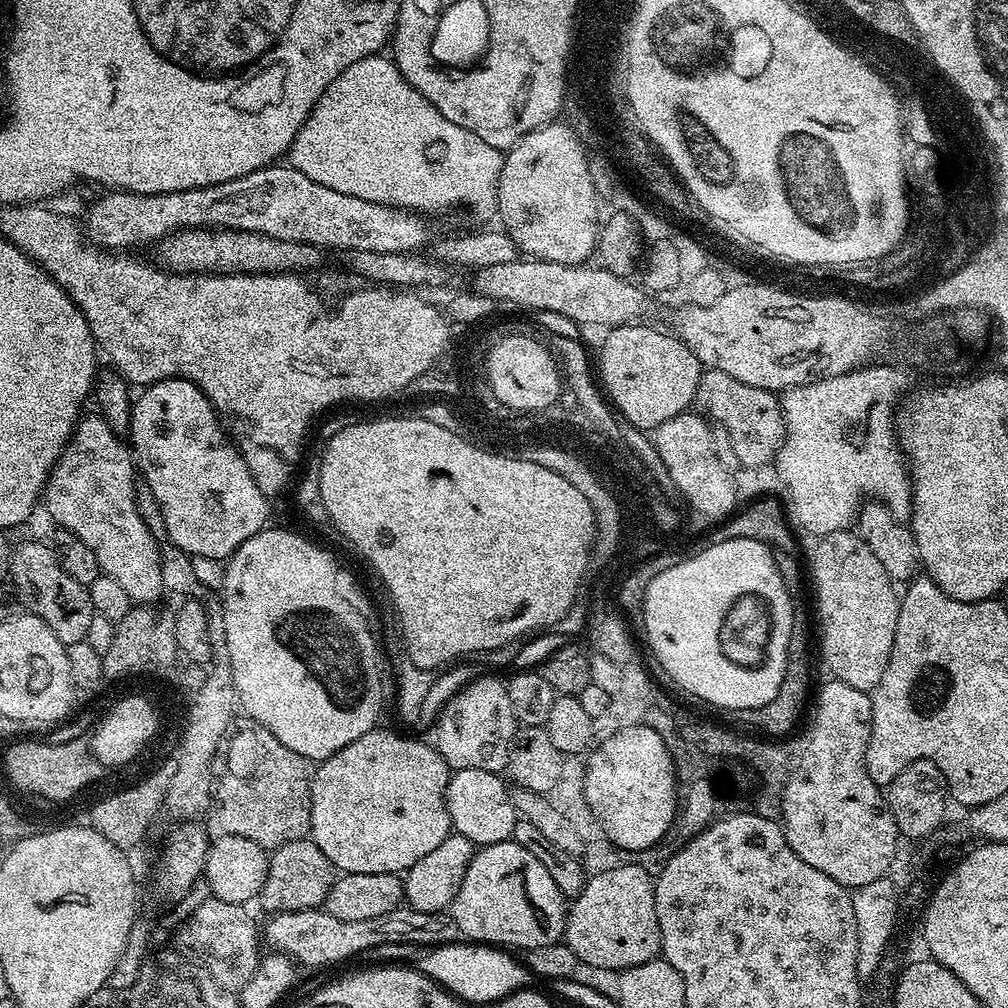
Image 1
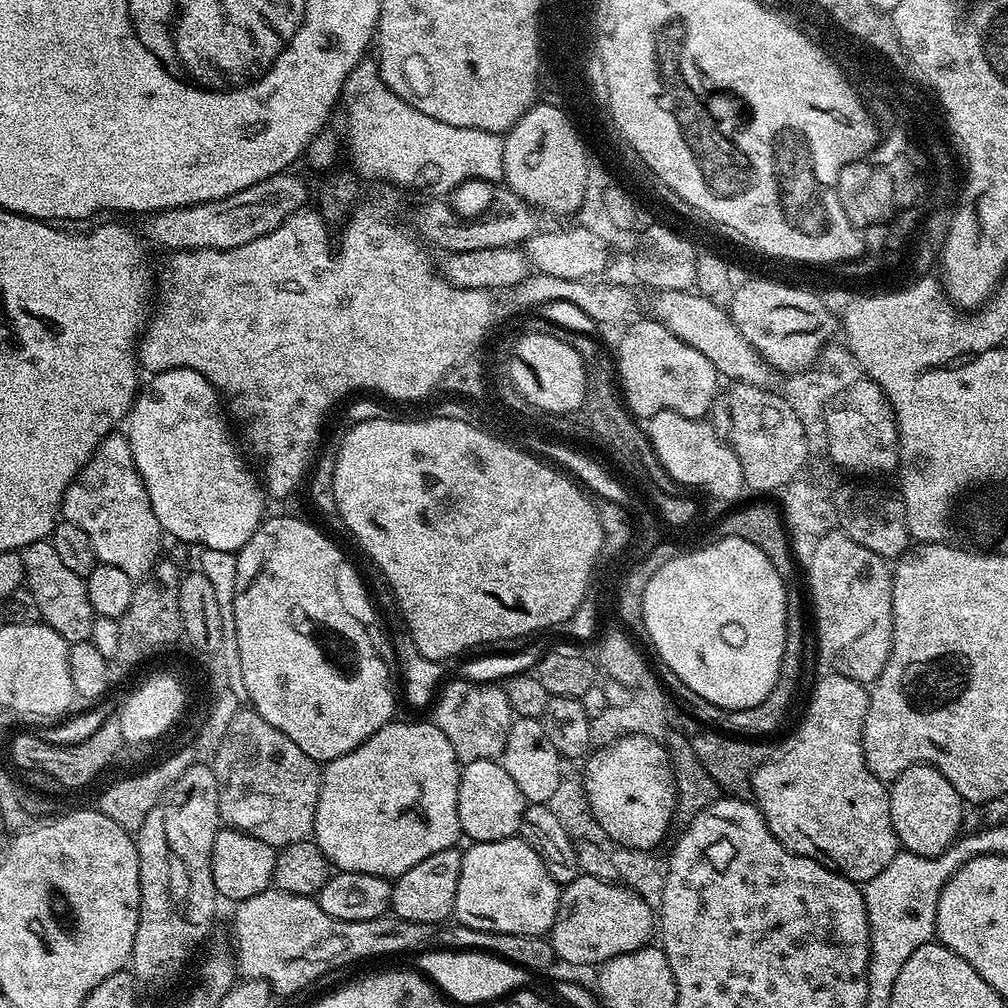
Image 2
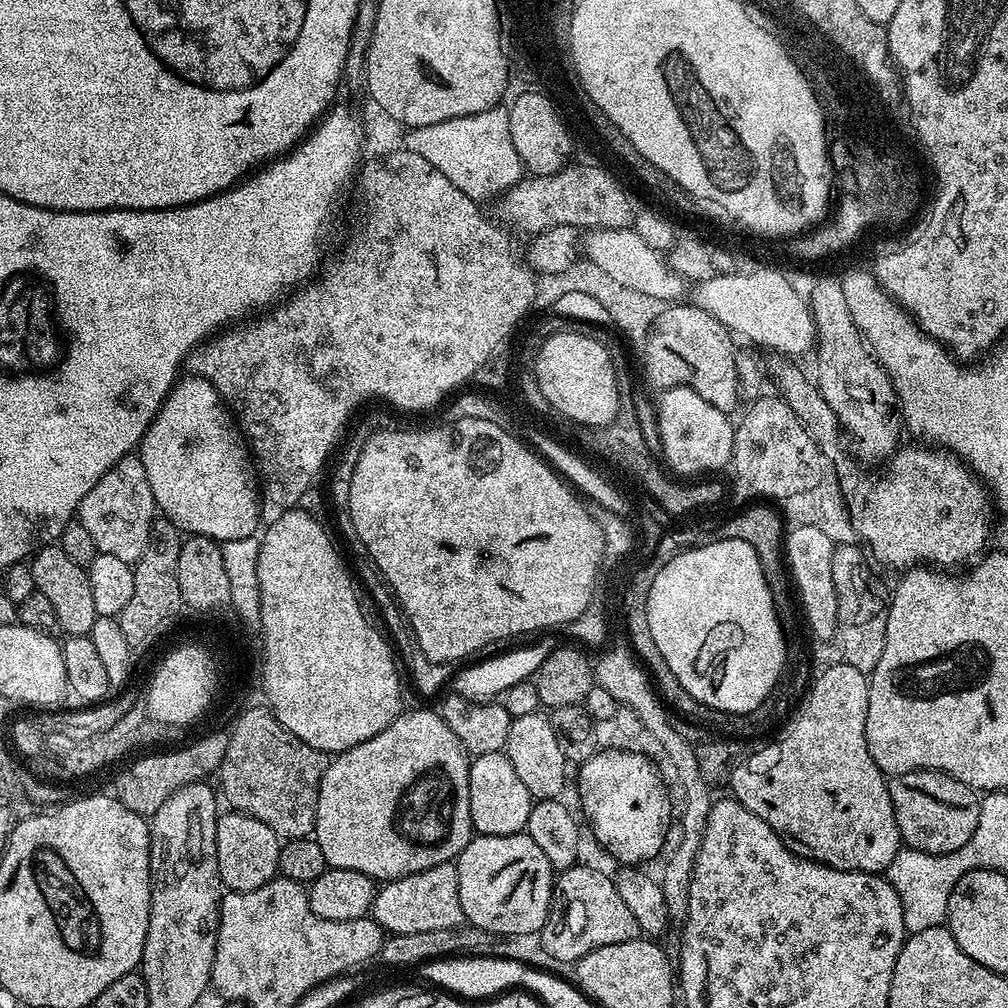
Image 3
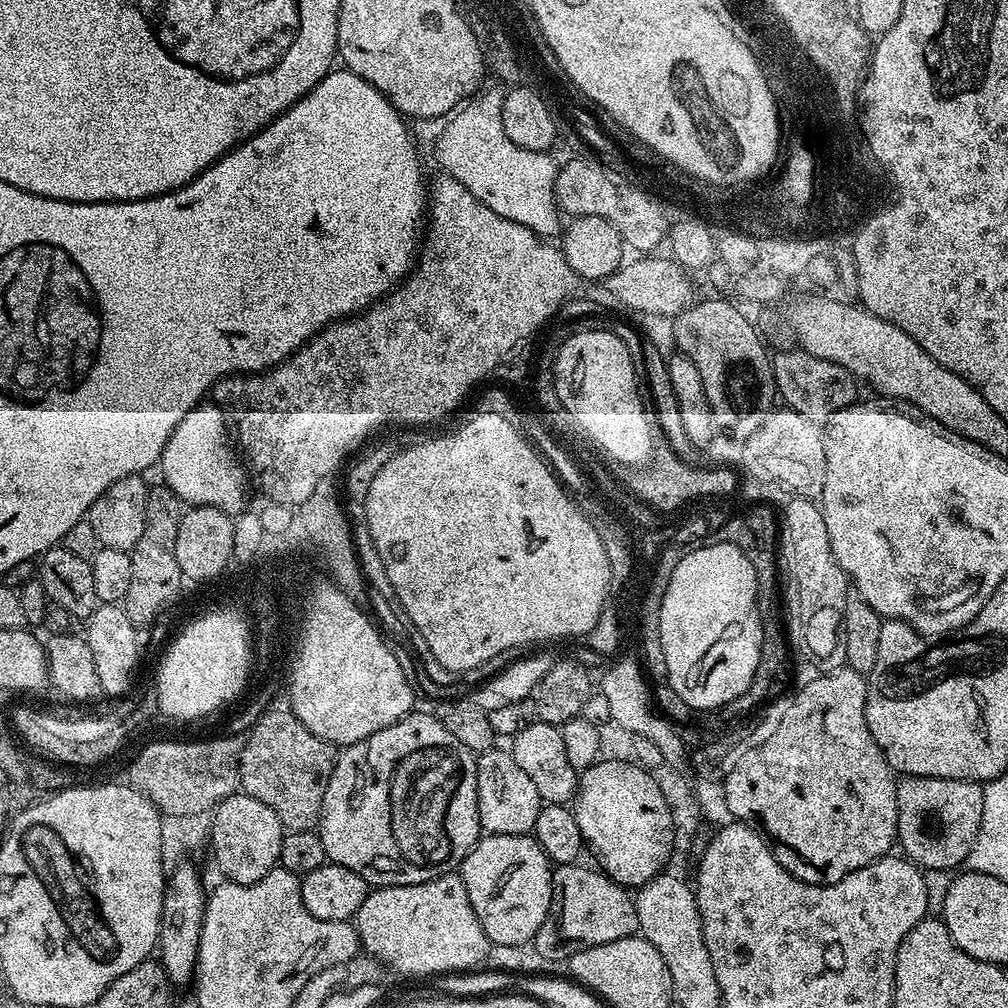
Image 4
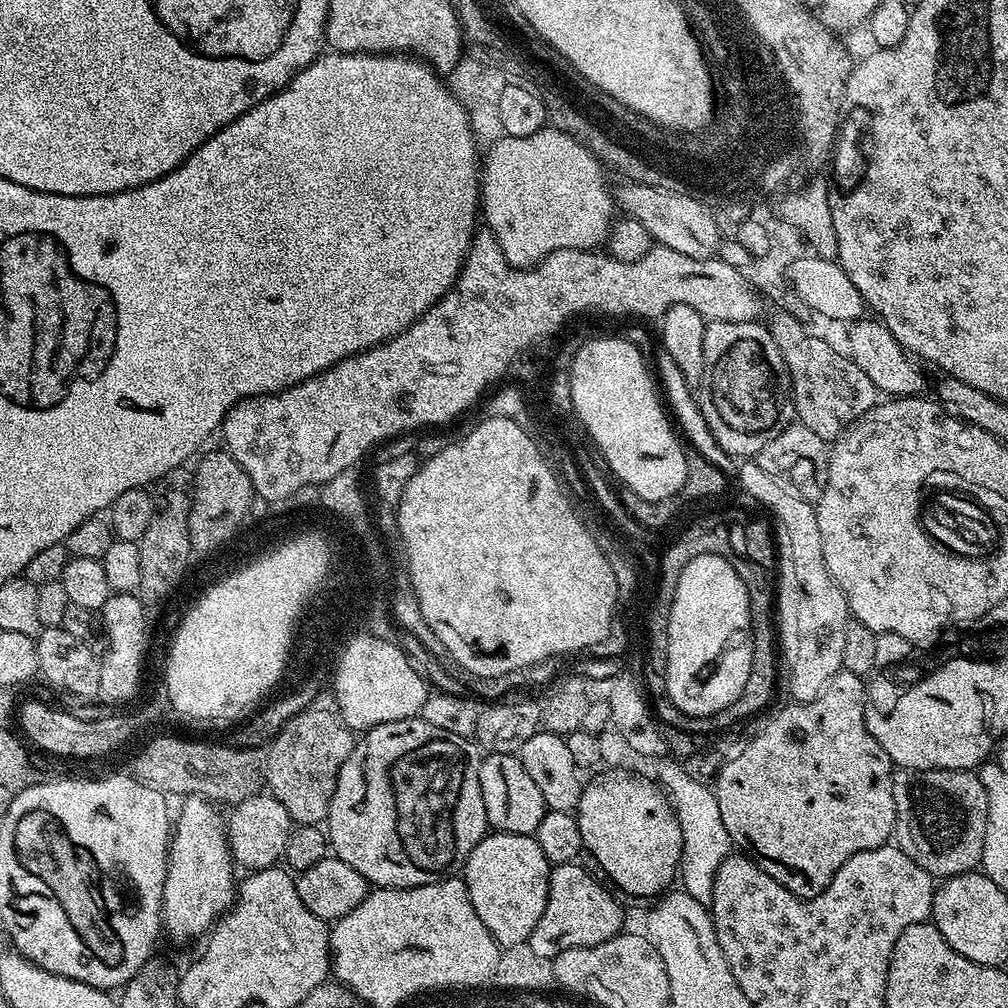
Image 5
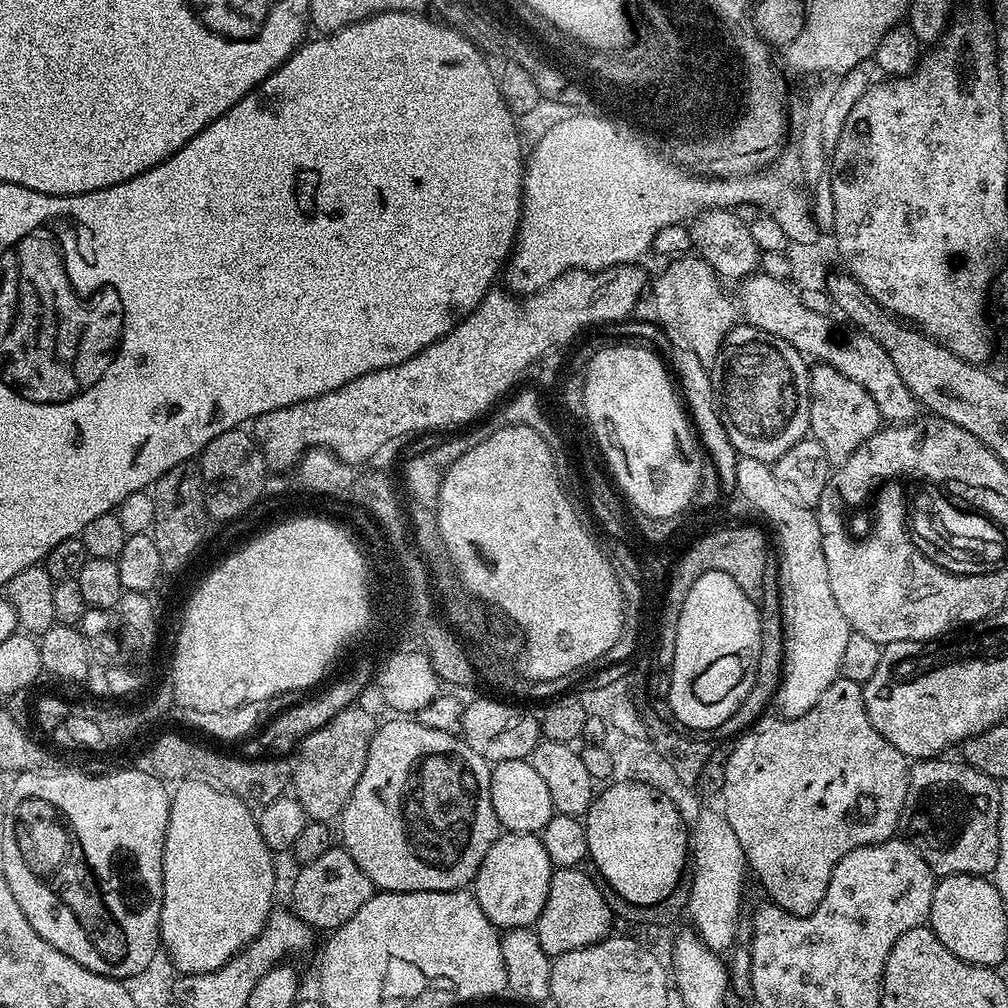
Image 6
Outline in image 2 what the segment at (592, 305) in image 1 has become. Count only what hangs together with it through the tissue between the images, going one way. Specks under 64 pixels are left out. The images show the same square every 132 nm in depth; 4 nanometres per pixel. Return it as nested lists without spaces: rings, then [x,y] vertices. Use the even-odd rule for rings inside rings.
[[[682,290],[657,291],[656,301],[652,304],[651,319],[664,324],[678,338],[694,350],[706,354],[721,377],[729,376],[729,381],[758,386],[769,390],[775,389],[778,384],[776,369],[764,361],[762,354],[754,350],[750,342],[738,330],[733,322],[727,307],[719,308],[708,294],[692,294]]]

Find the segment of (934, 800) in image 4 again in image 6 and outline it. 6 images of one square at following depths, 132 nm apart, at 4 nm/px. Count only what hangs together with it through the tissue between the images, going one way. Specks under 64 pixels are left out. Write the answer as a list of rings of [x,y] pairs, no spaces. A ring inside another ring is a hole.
[[[948,758],[917,760],[909,767],[906,802],[900,815],[903,839],[916,847],[926,866],[930,866],[937,877],[958,874],[987,877],[996,869],[998,862],[1000,784],[977,768],[970,767],[967,762],[944,759]]]

